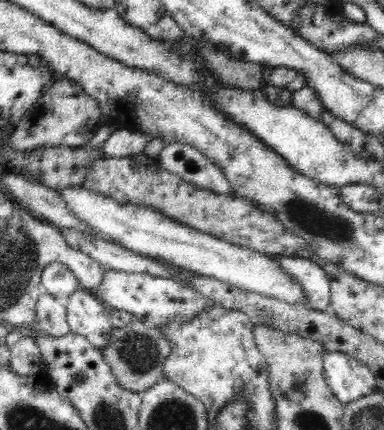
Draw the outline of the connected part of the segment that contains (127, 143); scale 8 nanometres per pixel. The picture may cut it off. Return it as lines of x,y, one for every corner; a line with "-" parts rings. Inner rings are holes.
116,126
107,139
98,147
97,151
103,157
125,158
143,153
151,138
130,128

